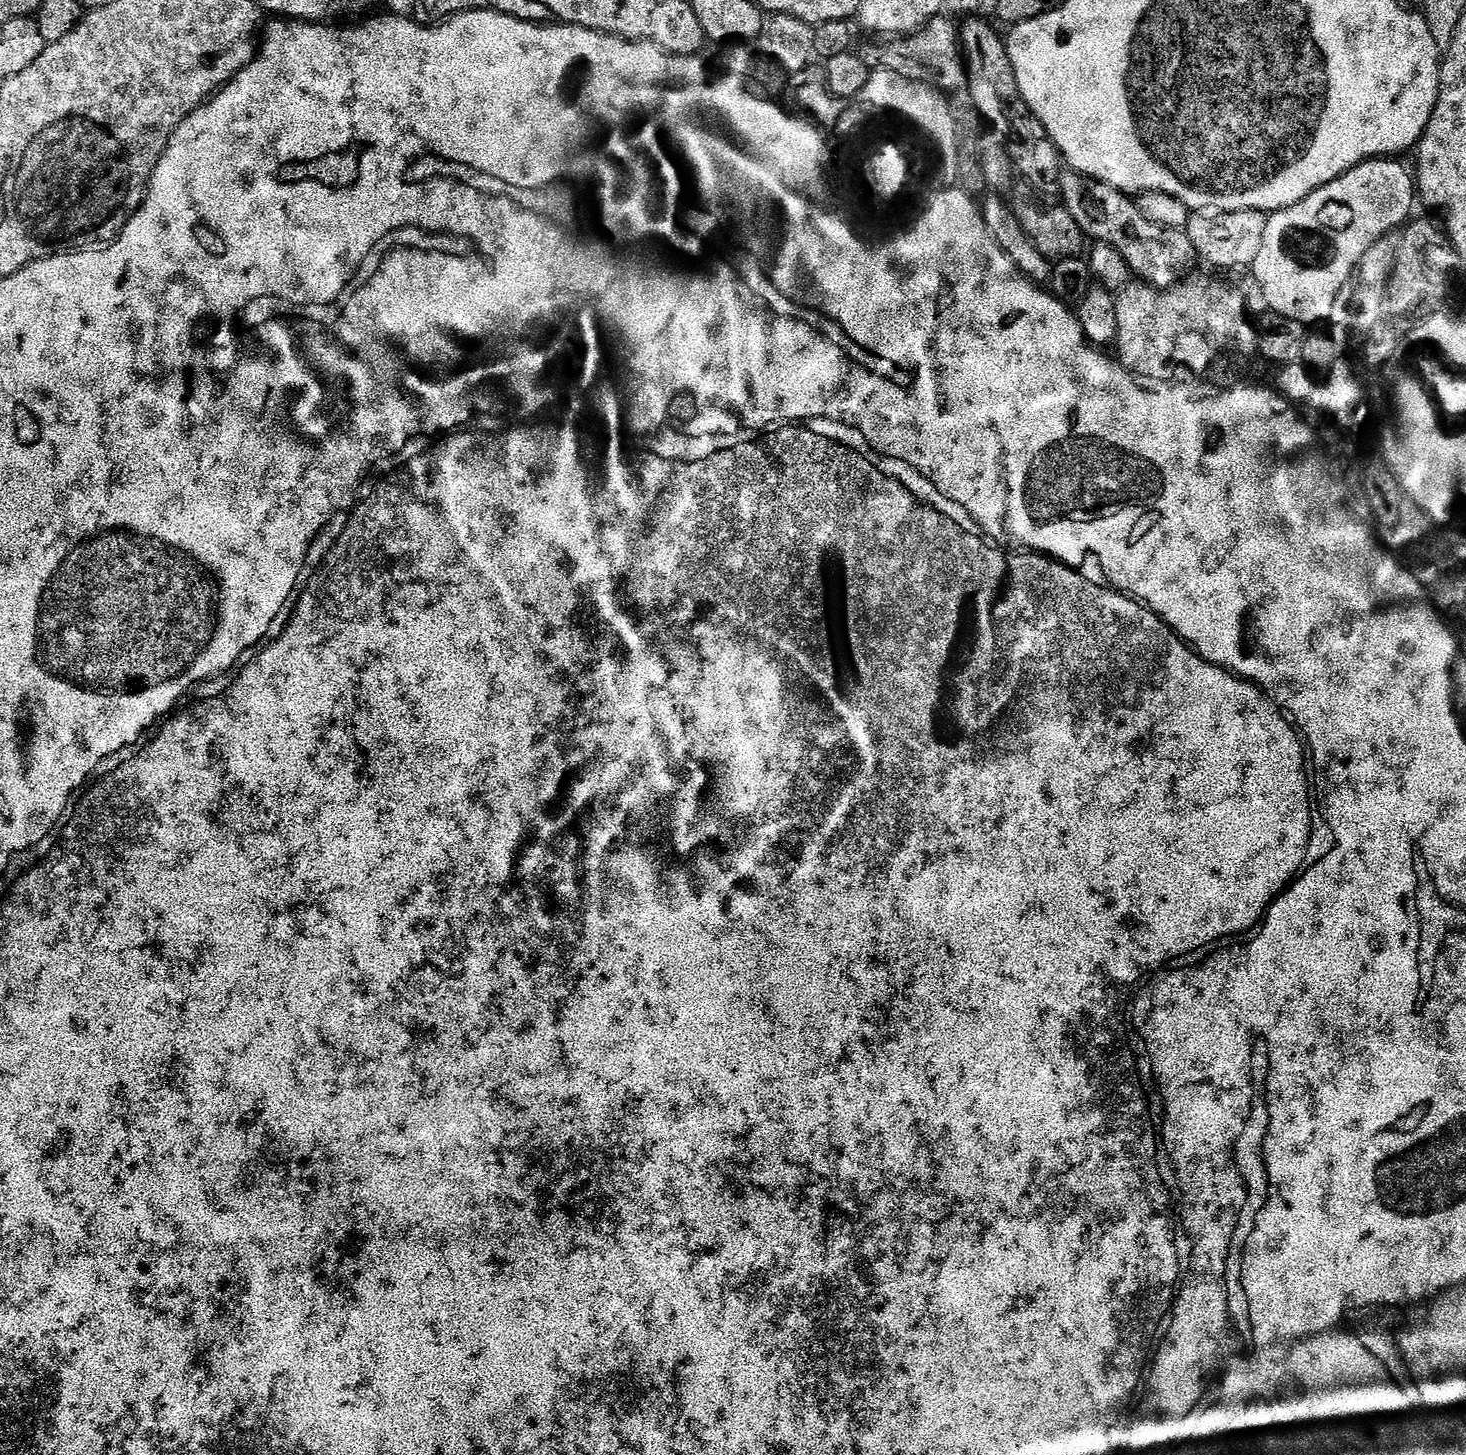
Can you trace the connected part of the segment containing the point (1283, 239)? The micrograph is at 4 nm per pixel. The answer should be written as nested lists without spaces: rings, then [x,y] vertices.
[[[1396,158],[1365,160],[1334,182],[1314,190],[1302,202],[1268,216],[1262,253],[1264,300],[1268,303],[1268,312],[1276,312],[1282,318],[1290,318],[1305,326],[1316,324],[1319,320],[1327,321],[1333,315],[1331,312],[1336,308],[1336,295],[1347,286],[1351,276],[1357,275],[1366,250],[1370,250],[1370,246],[1377,244],[1384,236],[1391,236],[1403,229],[1413,215],[1412,203],[1417,203],[1418,189],[1413,173],[1409,169],[1407,172],[1400,162]]]

